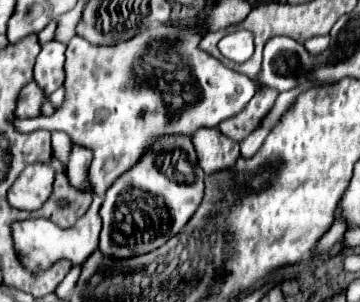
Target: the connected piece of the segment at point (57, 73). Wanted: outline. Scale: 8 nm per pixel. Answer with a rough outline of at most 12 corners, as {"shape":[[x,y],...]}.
{"shape":[[60,42],[42,46],[34,64],[34,82],[52,94],[64,84]]}

